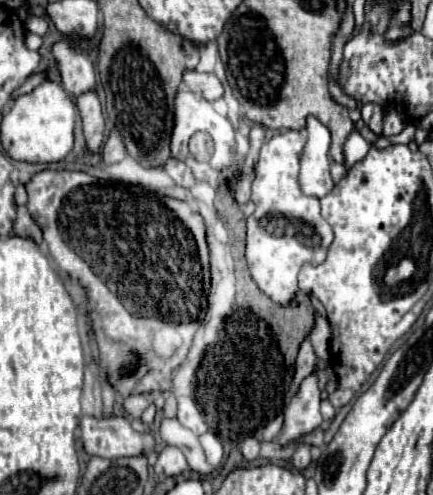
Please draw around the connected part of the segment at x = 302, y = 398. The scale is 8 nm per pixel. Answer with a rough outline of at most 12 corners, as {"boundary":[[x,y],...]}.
{"boundary":[[313,371],[285,407],[281,445],[317,429],[319,385]]}

